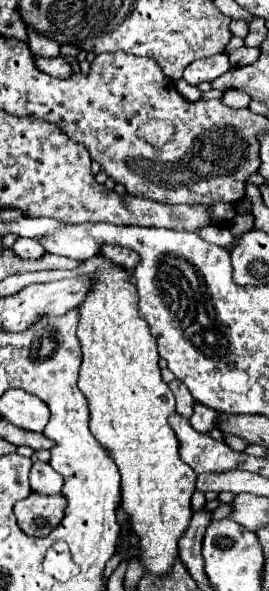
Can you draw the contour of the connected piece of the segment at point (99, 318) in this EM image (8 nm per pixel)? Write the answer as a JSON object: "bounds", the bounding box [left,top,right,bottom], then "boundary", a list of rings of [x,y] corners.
{"bounds":[59,255,197,573],"boundary":[[[101,255],[87,259],[81,267],[73,271],[59,271],[61,277],[71,275],[91,275],[93,287],[87,299],[81,303],[81,321],[77,327],[77,337],[83,347],[83,363],[79,371],[79,389],[89,401],[91,411],[91,431],[97,441],[111,451],[111,457],[121,473],[121,505],[131,517],[133,533],[139,535],[141,547],[141,561],[147,571],[153,573],[169,573],[173,565],[173,557],[179,555],[177,541],[187,529],[191,521],[191,495],[195,491],[197,473],[181,461],[179,445],[173,429],[169,427],[167,419],[175,413],[175,397],[167,383],[161,379],[161,369],[157,365],[157,345],[155,337],[149,333],[149,325],[137,315],[137,289],[131,283],[129,273],[123,267],[113,265]]]}

